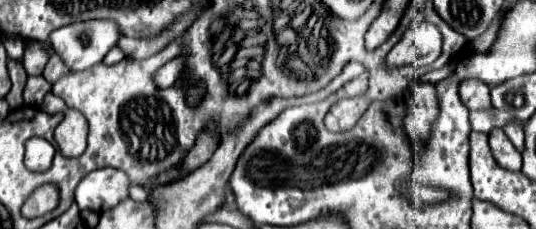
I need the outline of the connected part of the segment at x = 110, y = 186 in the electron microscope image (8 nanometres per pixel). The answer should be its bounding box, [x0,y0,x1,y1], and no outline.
[75,168,129,212]

